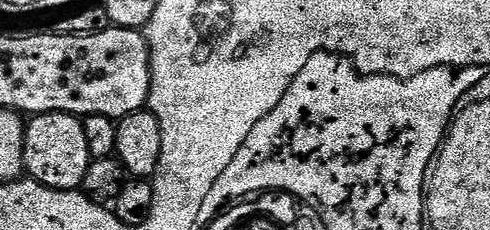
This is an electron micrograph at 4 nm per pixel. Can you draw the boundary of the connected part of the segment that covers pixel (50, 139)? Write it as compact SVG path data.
M49 112L34 115L27 122L23 168L34 181L54 190L79 190L92 161L82 117Z

